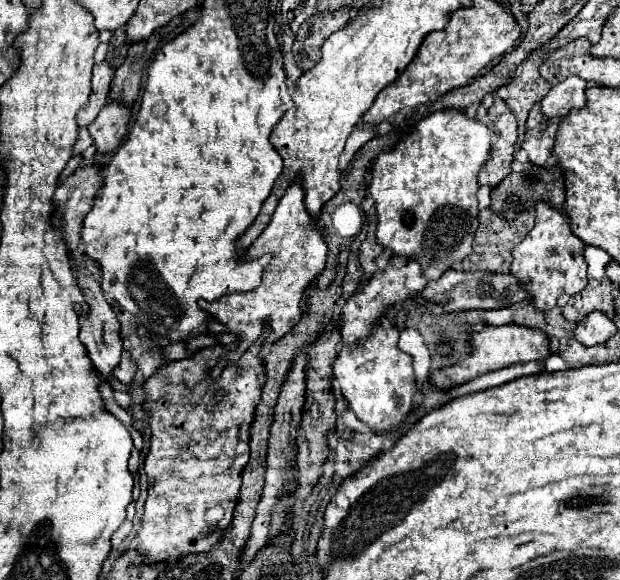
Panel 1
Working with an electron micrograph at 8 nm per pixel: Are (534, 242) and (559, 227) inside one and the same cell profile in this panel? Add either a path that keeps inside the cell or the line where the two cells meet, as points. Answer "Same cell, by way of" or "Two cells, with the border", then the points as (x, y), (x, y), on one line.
Same cell, by way of (541, 242), (546, 232)

